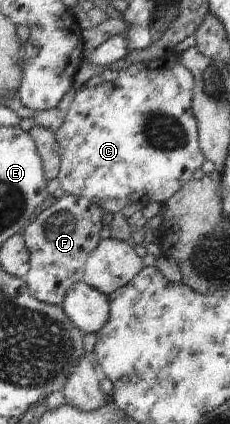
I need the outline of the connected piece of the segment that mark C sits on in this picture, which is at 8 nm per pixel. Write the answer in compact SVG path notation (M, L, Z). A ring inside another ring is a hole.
M169 51L162 53L156 59L132 64L129 68L121 70L119 77L114 81L103 81L97 87L83 86L78 89L73 102L70 104L66 119L54 132L59 145L60 171L56 177L59 179L60 189L67 195L88 198L102 206L106 212L111 213L122 211L127 204L141 204L145 207L149 202L163 204L169 200L178 190L181 190L182 186L193 179L195 170L201 168L206 160L199 144L196 116L192 111L194 86L195 81L191 73L176 61L176 53Z

